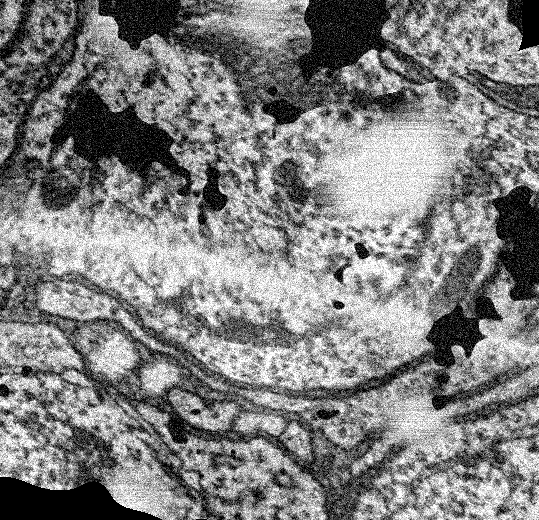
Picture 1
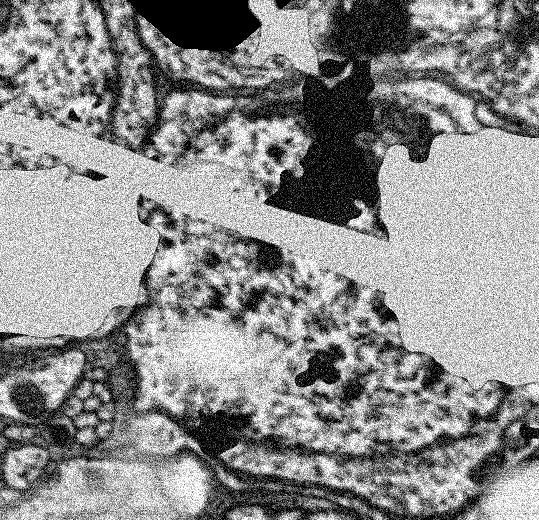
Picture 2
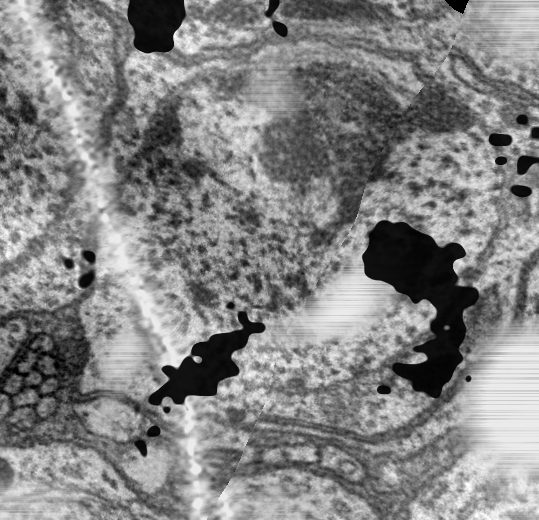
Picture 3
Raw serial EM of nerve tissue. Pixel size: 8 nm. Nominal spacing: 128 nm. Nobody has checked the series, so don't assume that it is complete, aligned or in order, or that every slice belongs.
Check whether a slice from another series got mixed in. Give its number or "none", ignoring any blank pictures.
none

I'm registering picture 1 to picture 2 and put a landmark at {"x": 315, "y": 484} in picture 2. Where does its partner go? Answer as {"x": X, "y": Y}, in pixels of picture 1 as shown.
{"x": 239, "y": 378}

